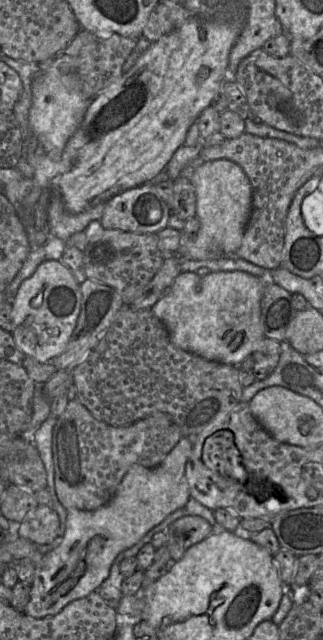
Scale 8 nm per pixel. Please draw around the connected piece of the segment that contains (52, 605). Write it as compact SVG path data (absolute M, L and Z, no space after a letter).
M182 437L158 466L148 468L139 464L132 465L120 482L115 495L107 504L96 510L67 509L66 530L61 543L42 555L35 565L34 578L30 584L30 600L24 614L33 618L52 616L70 602L94 592L109 576L111 566L120 552L135 545L168 515L177 509L184 508L190 497L185 477L185 465L192 448L193 445L189 439Z

